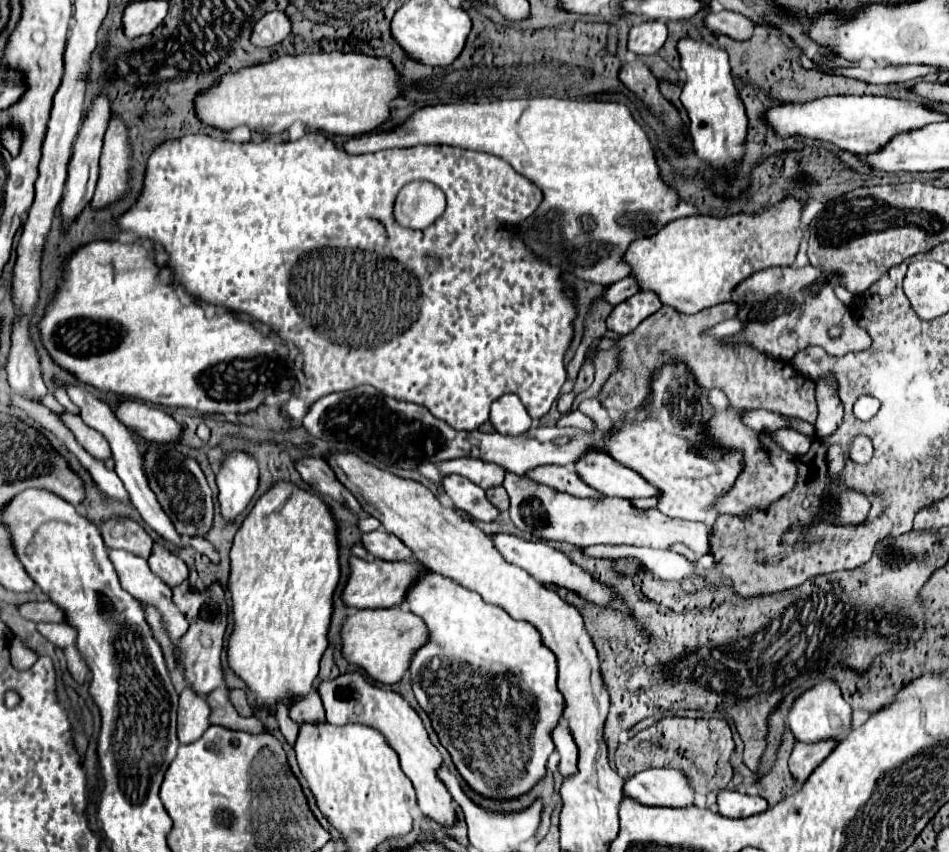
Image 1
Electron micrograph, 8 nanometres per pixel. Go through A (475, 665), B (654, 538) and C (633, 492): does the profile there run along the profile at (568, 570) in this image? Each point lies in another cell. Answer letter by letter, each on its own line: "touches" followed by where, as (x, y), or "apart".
A: apart
B: touches (536, 538)
C: apart

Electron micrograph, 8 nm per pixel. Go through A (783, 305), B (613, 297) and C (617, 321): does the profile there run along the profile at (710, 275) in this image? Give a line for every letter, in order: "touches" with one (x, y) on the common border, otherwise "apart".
A: touches (753, 274)
B: touches (635, 281)
C: touches (654, 294)

